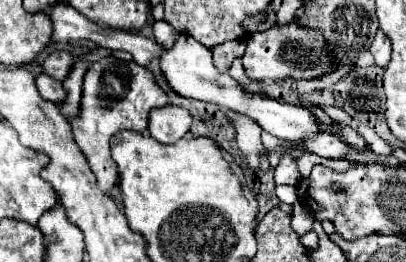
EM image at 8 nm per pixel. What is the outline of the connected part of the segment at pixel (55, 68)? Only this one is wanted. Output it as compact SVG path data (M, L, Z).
M55 51L55 53L51 53L51 55L45 59L45 63L43 63L43 73L51 75L51 77L57 79L57 81L63 81L63 77L69 75L73 63L75 63L75 59L73 59L67 51Z

